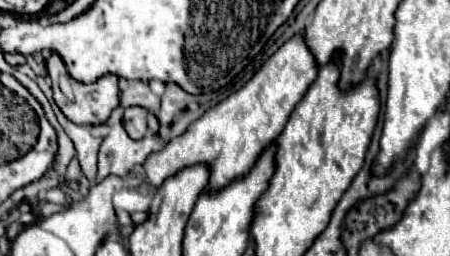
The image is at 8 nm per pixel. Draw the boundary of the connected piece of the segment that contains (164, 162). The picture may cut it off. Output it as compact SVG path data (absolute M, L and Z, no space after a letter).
M298 33L288 39L274 55L270 55L244 87L220 101L216 107L208 109L188 127L184 135L171 139L162 151L152 153L144 161L148 183L158 187L166 177L196 163L208 163L212 169L208 189L226 187L236 177L246 175L258 155L278 137L278 133L282 133L290 113L302 101L316 75L318 63L308 49L304 35Z

